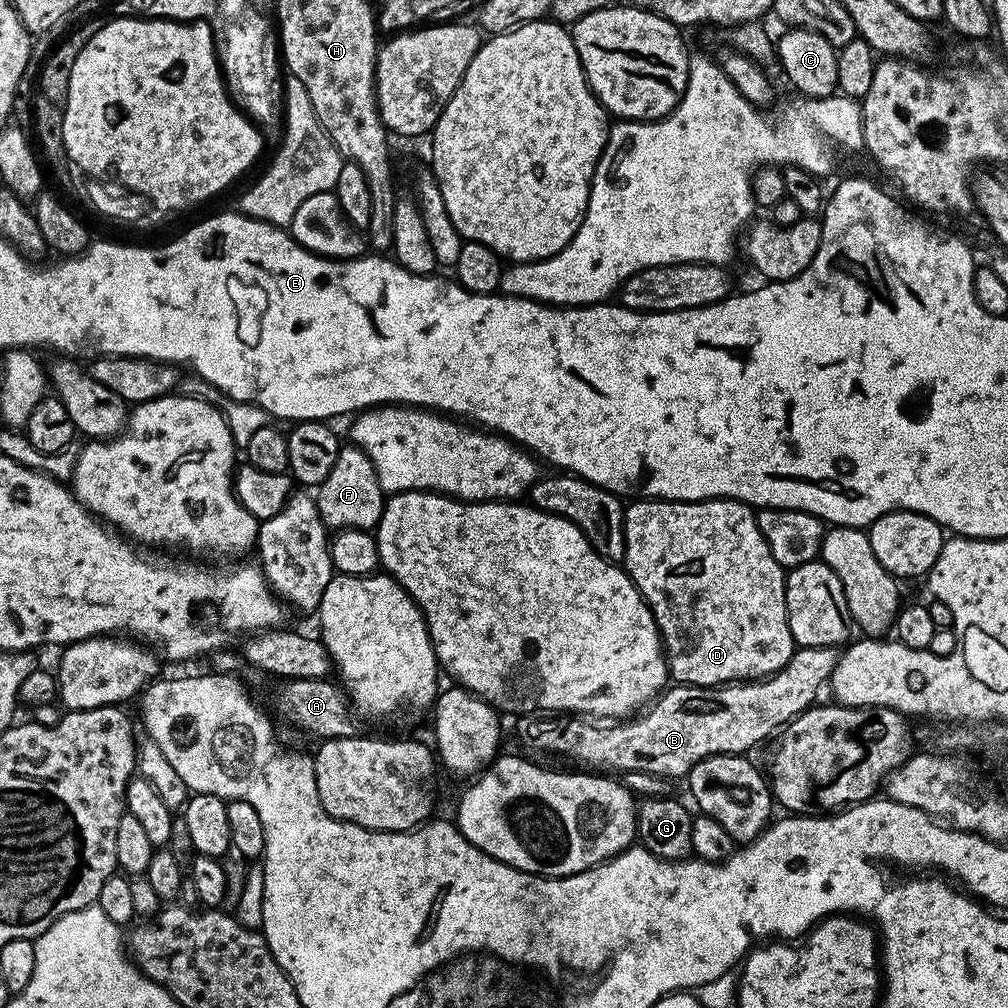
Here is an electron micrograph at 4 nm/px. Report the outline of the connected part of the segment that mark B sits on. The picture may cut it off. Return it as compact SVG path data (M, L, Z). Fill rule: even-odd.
M797 647L790 662L773 676L733 682L718 688L691 688L689 684L672 686L639 714L619 722L560 718L557 724L543 728L536 721L539 719L524 714L517 719L520 721L516 728L526 747L553 752L580 770L591 770L596 774L641 772L684 778L696 763L712 755L747 753L747 748L762 743L772 731L783 729L795 716L813 707L820 687L829 683L837 659L836 648Z

